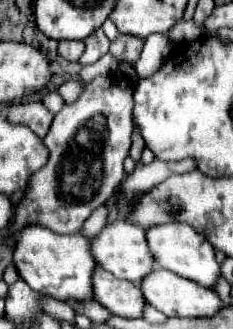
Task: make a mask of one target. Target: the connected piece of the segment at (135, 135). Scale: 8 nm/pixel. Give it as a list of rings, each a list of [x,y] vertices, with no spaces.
[[[134,125],[134,131],[132,131],[132,147],[130,147],[130,157],[134,161],[140,161],[142,149],[144,149],[144,139],[140,137],[140,131],[138,127]]]

